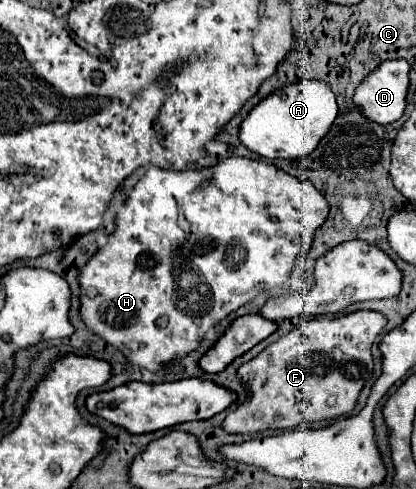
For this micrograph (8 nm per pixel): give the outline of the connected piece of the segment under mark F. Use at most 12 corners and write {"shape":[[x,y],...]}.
{"shape":[[379,312],[313,318],[245,362],[229,434],[353,410]]}

